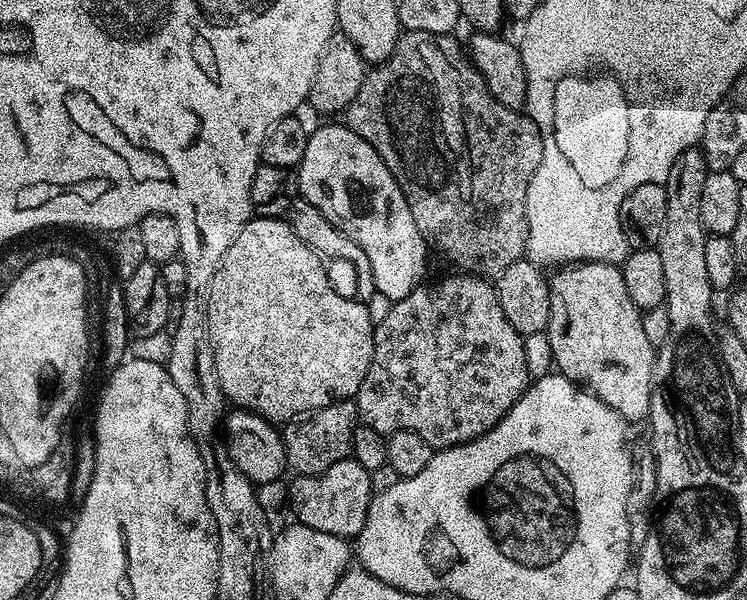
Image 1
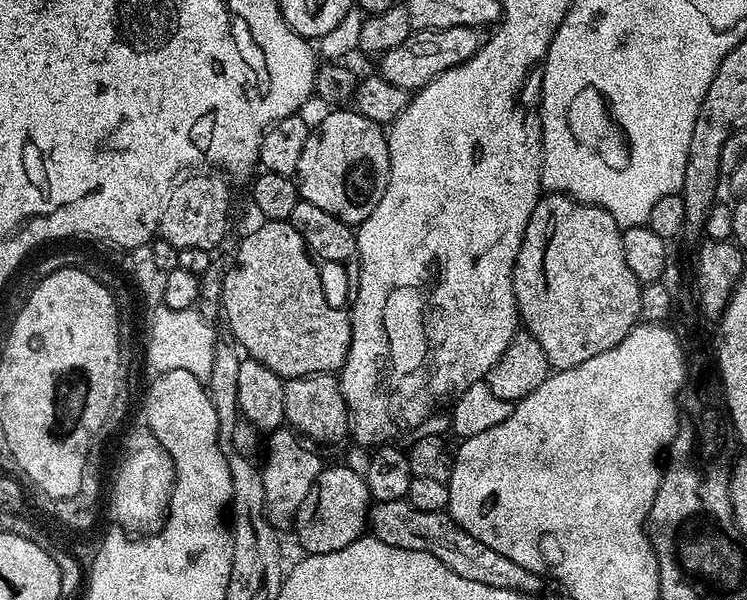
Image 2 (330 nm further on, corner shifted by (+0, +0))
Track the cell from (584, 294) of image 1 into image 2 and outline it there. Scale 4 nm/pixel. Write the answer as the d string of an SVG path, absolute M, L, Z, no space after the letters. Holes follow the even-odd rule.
M563 194L541 195L539 202L534 206L534 214L530 214L526 234L522 238L522 246L518 250L516 264L512 268L512 285L516 295L516 310L519 319L526 331L536 339L538 346L542 346L542 350L546 350L546 358L553 369L573 368L586 362L586 358L594 358L598 354L602 354L602 350L610 350L610 346L618 346L618 342L622 342L622 338L626 338L626 334L630 334L630 330L635 328L640 320L640 289L642 285L638 278L634 278L630 266L626 266L626 254L622 254L621 231L620 225L614 222L614 218L610 218L606 209L593 204L583 204L582 201L574 200L571 196Z

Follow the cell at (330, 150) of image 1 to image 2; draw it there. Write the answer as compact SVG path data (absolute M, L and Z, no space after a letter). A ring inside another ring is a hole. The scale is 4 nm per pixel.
M332 110L306 138L294 177L300 198L334 214L343 224L359 226L378 206L390 178L388 138L381 125L354 110Z

